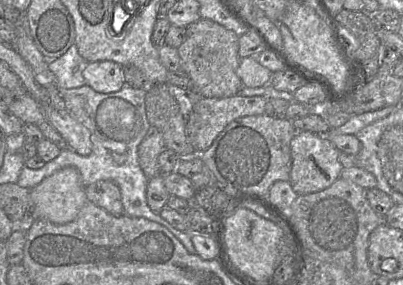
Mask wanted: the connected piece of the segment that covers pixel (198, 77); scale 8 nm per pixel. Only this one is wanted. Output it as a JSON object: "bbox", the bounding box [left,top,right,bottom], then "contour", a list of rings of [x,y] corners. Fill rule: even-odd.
{"bbox":[178,19,243,98],"contour":[[[208,19],[198,20],[186,28],[186,38],[178,47],[183,70],[192,81],[192,88],[204,98],[226,98],[237,95],[243,87],[237,75],[240,62],[239,36],[232,30]]]}

